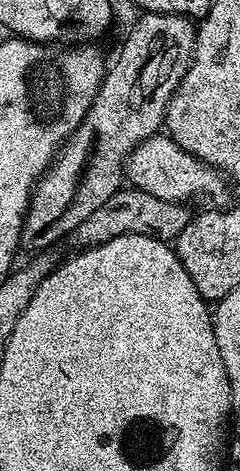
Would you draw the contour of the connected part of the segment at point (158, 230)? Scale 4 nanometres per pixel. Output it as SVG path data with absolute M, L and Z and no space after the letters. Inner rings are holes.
M122 188L115 196L111 196L111 200L107 200L107 204L103 204L103 208L95 208L95 212L91 212L91 216L87 216L87 220L83 220L83 224L79 224L79 228L73 231L71 238L72 241L77 241L78 247L81 248L98 246L124 234L176 240L179 232L187 228L191 217L189 208L183 202L159 200L159 196L151 196L151 192Z

